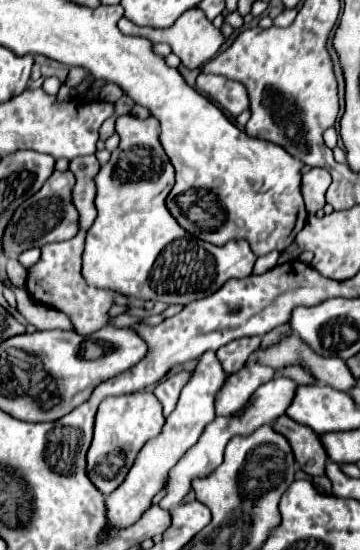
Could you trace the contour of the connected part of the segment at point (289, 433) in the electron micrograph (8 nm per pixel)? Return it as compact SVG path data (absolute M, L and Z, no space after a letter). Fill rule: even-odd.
M280 416L272 424L272 428L290 442L298 466L306 474L310 474L310 476L322 476L324 474L324 466L326 466L328 456L326 456L324 446L320 444L320 438L314 434L314 430L294 422L288 416Z

